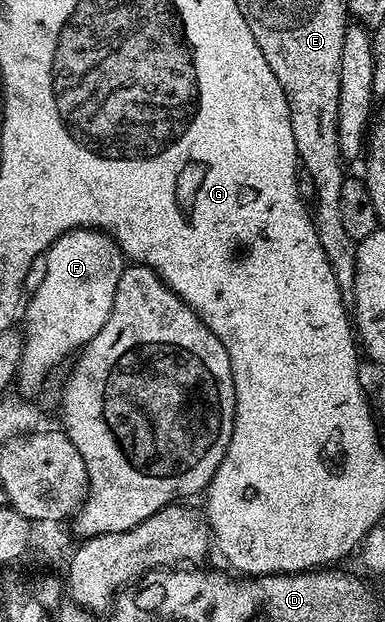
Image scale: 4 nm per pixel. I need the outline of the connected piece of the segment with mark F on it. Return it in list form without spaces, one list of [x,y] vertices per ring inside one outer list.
[[[81,227],[74,233],[62,235],[45,252],[46,259],[47,268],[43,271],[43,280],[36,285],[31,300],[29,295],[21,311],[23,356],[19,363],[17,385],[25,391],[37,390],[51,367],[57,366],[66,355],[74,356],[76,352],[86,347],[89,341],[93,341],[97,333],[101,333],[101,325],[109,321],[109,313],[113,309],[113,297],[117,297],[117,281],[121,281],[121,273],[125,266],[123,250],[115,244],[110,235],[105,234],[104,231],[96,231],[94,227]]]

